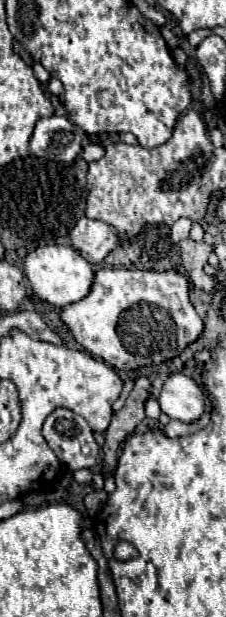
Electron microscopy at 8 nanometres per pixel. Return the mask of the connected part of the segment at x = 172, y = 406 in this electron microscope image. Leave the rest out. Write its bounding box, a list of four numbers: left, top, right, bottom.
[159,373,205,421]

